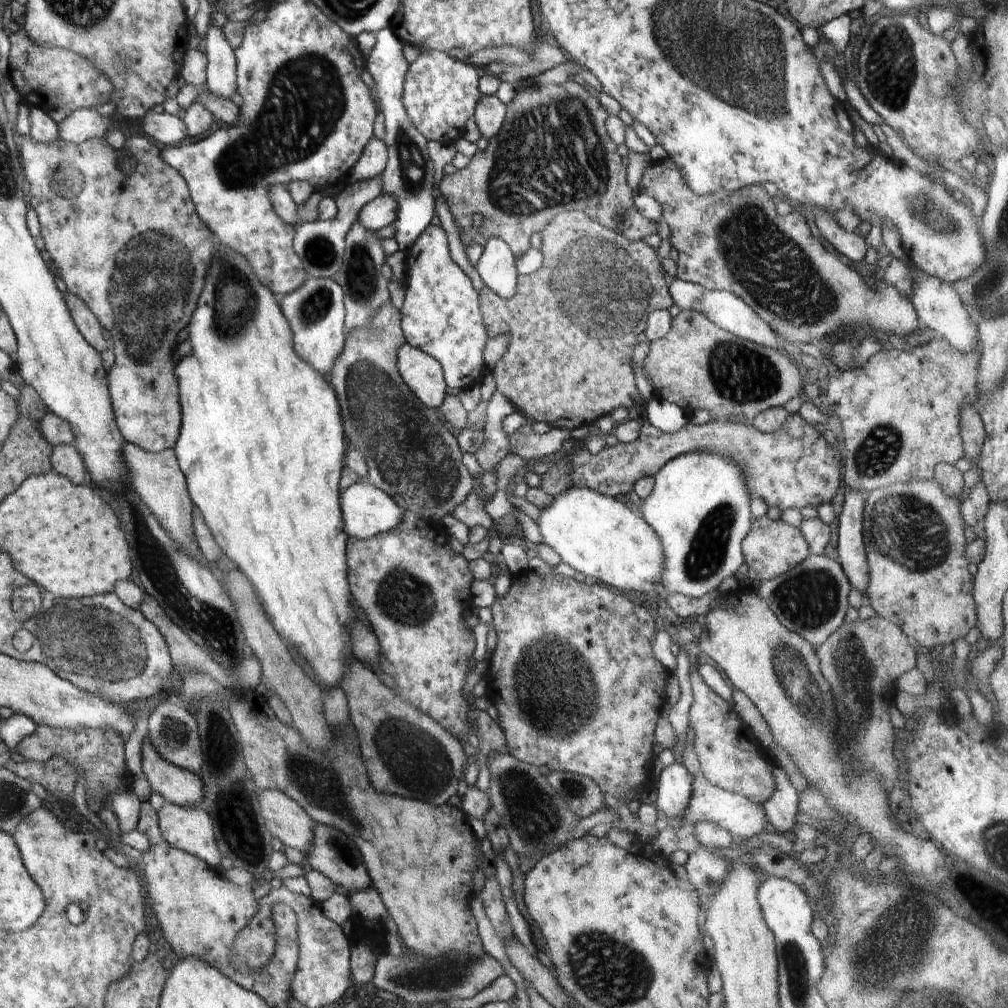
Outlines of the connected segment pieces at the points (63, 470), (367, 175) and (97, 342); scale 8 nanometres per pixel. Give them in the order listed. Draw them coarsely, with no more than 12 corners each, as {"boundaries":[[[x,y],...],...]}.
{"boundaries":[[[53,446],[52,472],[66,474],[74,482],[88,478],[75,446]],[[368,140],[350,172],[351,184],[382,176],[385,142]],[[70,292],[64,300],[80,334],[101,353],[110,348],[86,302]]]}

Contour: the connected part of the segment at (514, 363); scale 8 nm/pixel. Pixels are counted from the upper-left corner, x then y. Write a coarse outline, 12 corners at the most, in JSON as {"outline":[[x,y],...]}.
{"outline":[[558,214],[542,266],[485,287],[490,370],[574,430],[642,399],[631,360],[672,300],[657,250]]}

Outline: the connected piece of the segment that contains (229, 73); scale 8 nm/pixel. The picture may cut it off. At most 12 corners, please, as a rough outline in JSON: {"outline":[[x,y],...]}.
{"outline":[[226,30],[204,36],[206,86],[218,98],[238,92],[235,50]]}

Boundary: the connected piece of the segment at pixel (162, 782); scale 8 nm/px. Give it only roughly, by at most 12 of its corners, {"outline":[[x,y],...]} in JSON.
{"outline":[[147,738],[142,772],[180,808],[200,808],[200,778],[160,758]]}

